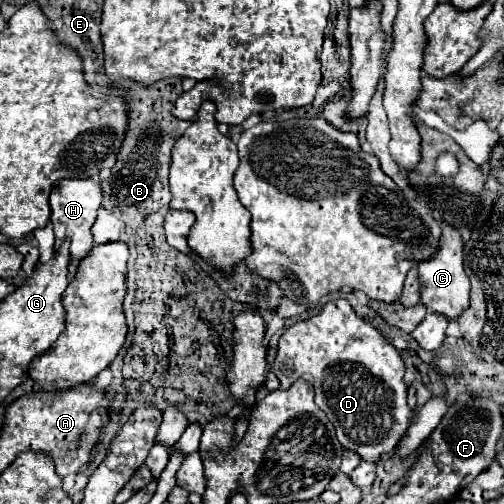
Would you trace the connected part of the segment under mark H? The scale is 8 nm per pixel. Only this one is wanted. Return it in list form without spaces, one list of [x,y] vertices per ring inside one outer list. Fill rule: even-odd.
[[[62,179],[56,183],[56,187],[50,193],[50,209],[52,209],[50,223],[54,225],[54,233],[56,233],[56,247],[68,237],[72,263],[80,263],[80,259],[86,257],[88,251],[92,249],[90,229],[94,225],[100,203],[102,203],[102,187],[92,179]]]

